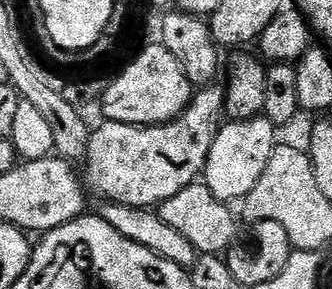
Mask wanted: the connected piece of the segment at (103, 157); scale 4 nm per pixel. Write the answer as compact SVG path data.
M211 85L195 92L183 115L165 125L103 122L91 132L88 154L82 161L89 187L105 200L135 209L163 204L165 199L173 198L182 187L193 184L201 176L223 110L224 90L221 86Z

